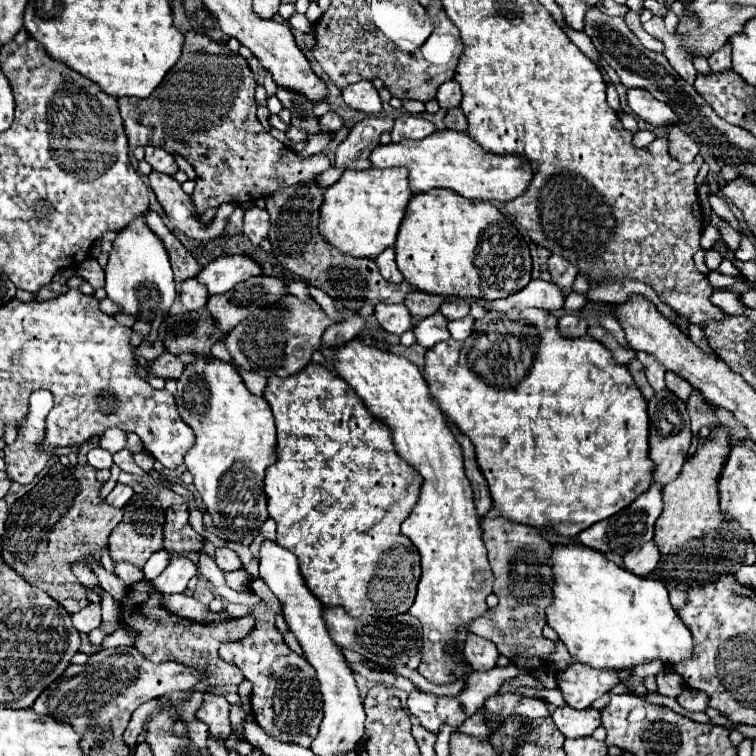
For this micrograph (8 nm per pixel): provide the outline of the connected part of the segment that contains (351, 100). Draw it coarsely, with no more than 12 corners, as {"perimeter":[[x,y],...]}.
{"perimeter":[[368,80],[344,88],[342,98],[354,110],[382,112],[378,90]]}

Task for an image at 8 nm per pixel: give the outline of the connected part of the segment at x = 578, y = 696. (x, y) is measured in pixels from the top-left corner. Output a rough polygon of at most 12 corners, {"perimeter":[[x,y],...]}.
{"perimeter":[[576,662],[560,672],[568,706],[584,710],[620,682]]}

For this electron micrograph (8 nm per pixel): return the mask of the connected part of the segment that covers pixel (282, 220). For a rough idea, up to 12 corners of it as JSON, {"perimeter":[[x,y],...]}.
{"perimeter":[[316,180],[266,198],[276,260],[336,308],[404,302],[412,286],[318,232]]}

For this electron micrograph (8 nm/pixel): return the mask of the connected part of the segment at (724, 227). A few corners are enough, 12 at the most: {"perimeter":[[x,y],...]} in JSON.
{"perimeter":[[720,224],[722,240],[736,252],[742,234],[728,224]]}

